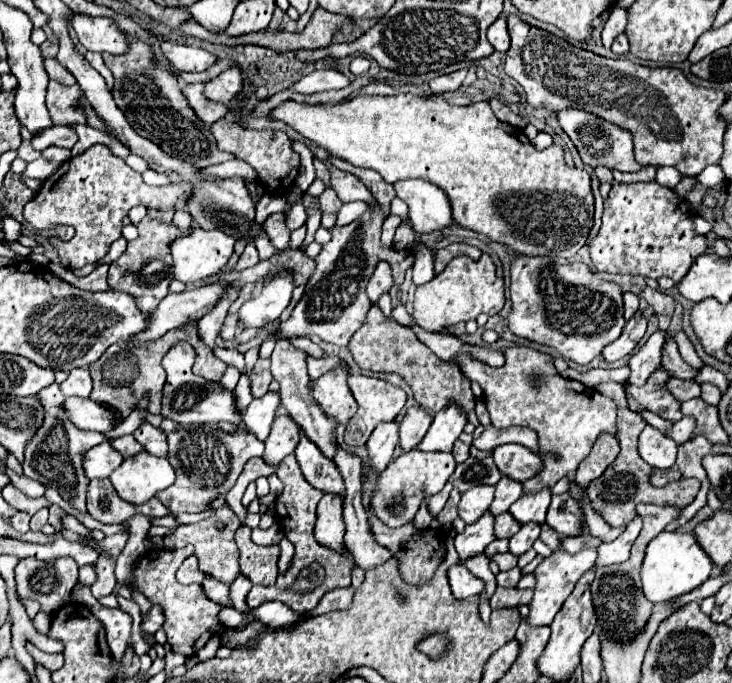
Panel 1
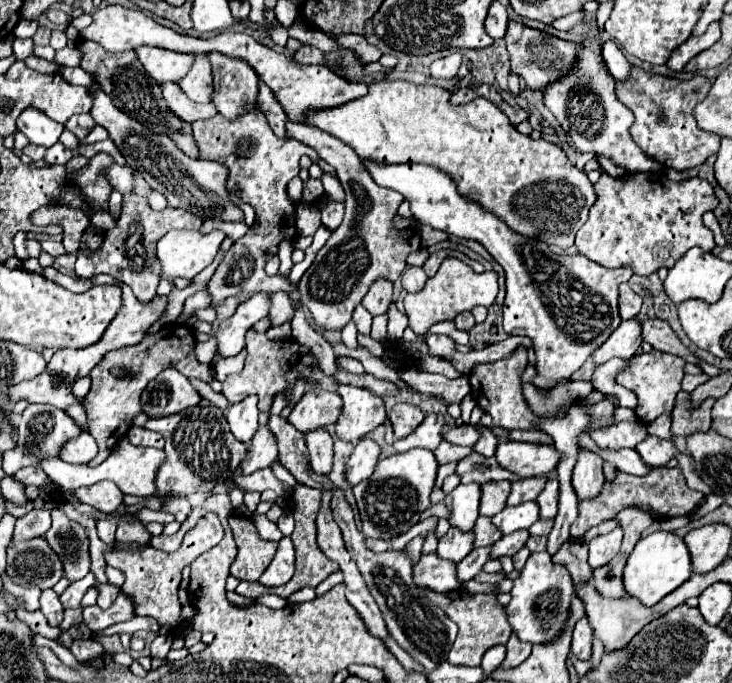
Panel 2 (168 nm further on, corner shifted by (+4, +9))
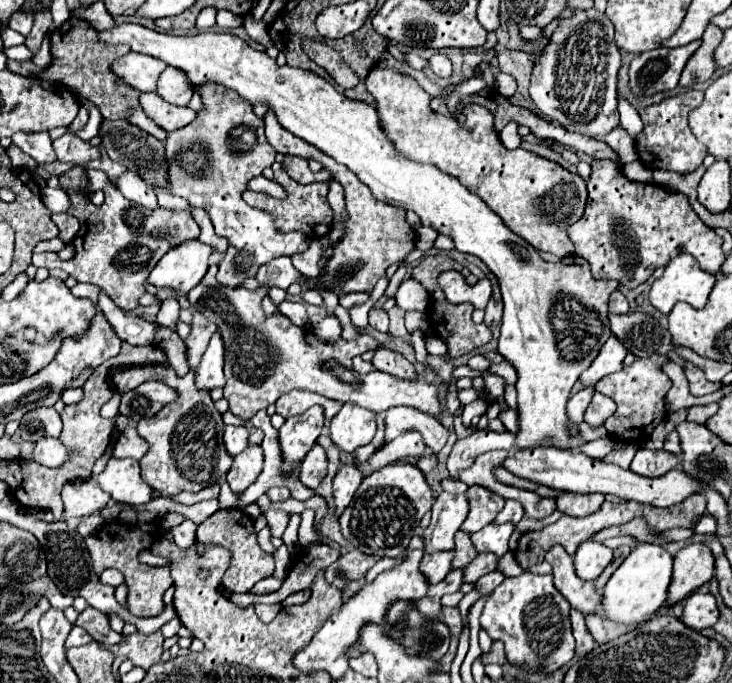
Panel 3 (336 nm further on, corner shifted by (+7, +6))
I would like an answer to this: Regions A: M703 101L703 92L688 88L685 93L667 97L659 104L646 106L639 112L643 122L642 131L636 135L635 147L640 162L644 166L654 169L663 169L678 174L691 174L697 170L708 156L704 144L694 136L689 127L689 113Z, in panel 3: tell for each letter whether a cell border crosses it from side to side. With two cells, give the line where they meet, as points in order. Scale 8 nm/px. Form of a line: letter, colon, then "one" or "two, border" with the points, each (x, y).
A: one

